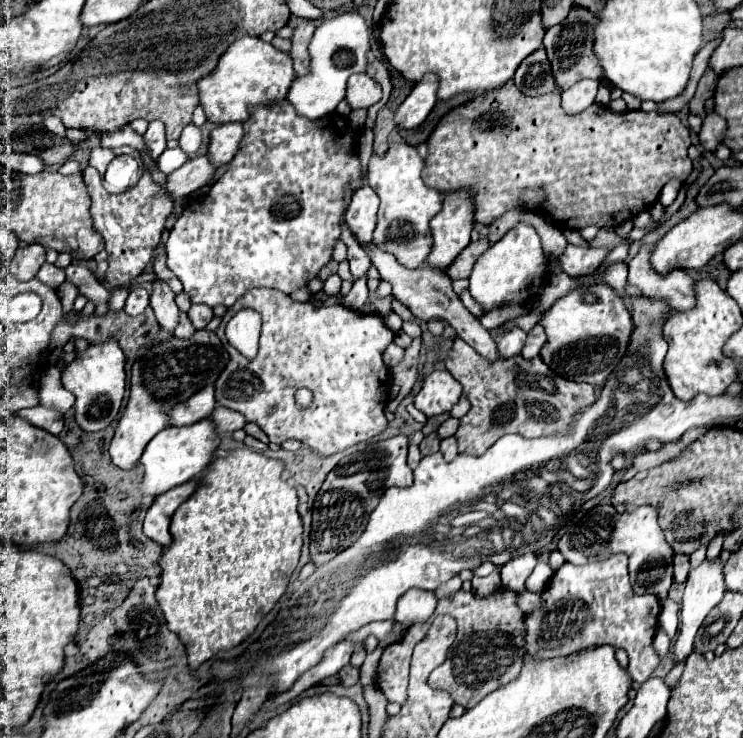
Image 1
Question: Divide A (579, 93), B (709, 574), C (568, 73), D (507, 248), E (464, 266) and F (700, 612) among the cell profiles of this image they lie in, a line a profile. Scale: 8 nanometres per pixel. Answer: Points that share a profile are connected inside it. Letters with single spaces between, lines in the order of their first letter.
A
B F
C
D
E

